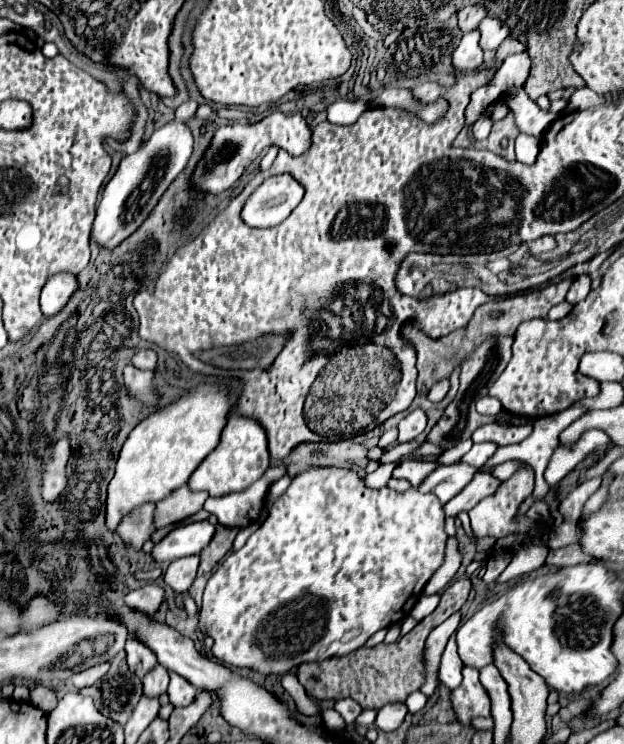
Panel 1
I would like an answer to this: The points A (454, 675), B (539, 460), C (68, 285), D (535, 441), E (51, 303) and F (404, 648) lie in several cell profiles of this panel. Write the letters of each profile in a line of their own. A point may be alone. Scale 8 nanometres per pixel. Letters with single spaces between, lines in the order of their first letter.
A
B D
C E
F

